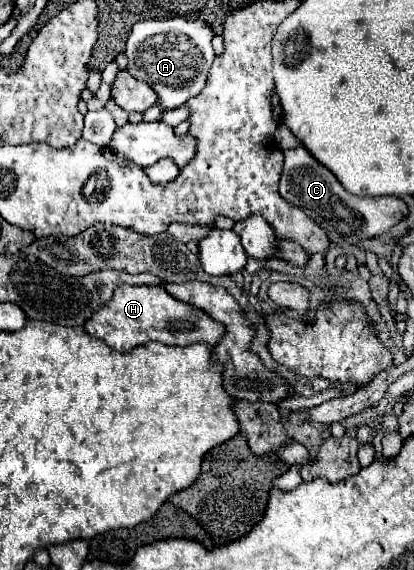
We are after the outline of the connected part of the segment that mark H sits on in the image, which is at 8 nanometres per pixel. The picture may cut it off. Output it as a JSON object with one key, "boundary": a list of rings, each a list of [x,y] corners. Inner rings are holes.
{"boundary":[[[120,286],[116,288],[112,300],[108,300],[108,304],[102,304],[100,310],[92,314],[92,318],[84,324],[84,330],[92,338],[106,342],[110,348],[118,352],[130,352],[132,348],[146,344],[150,340],[178,344],[178,346],[206,342],[208,348],[216,350],[216,346],[226,336],[226,326],[222,322],[216,322],[200,308],[182,304],[180,300],[164,292],[162,286]]]}

